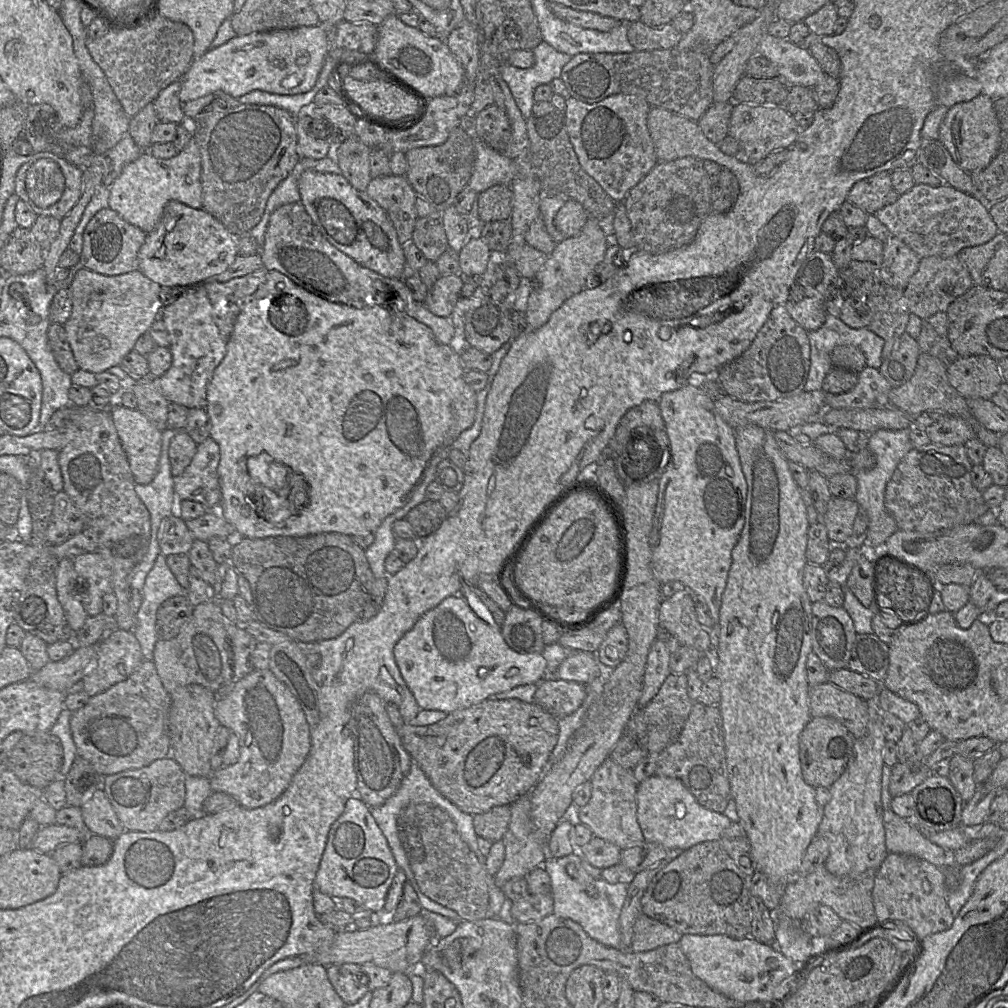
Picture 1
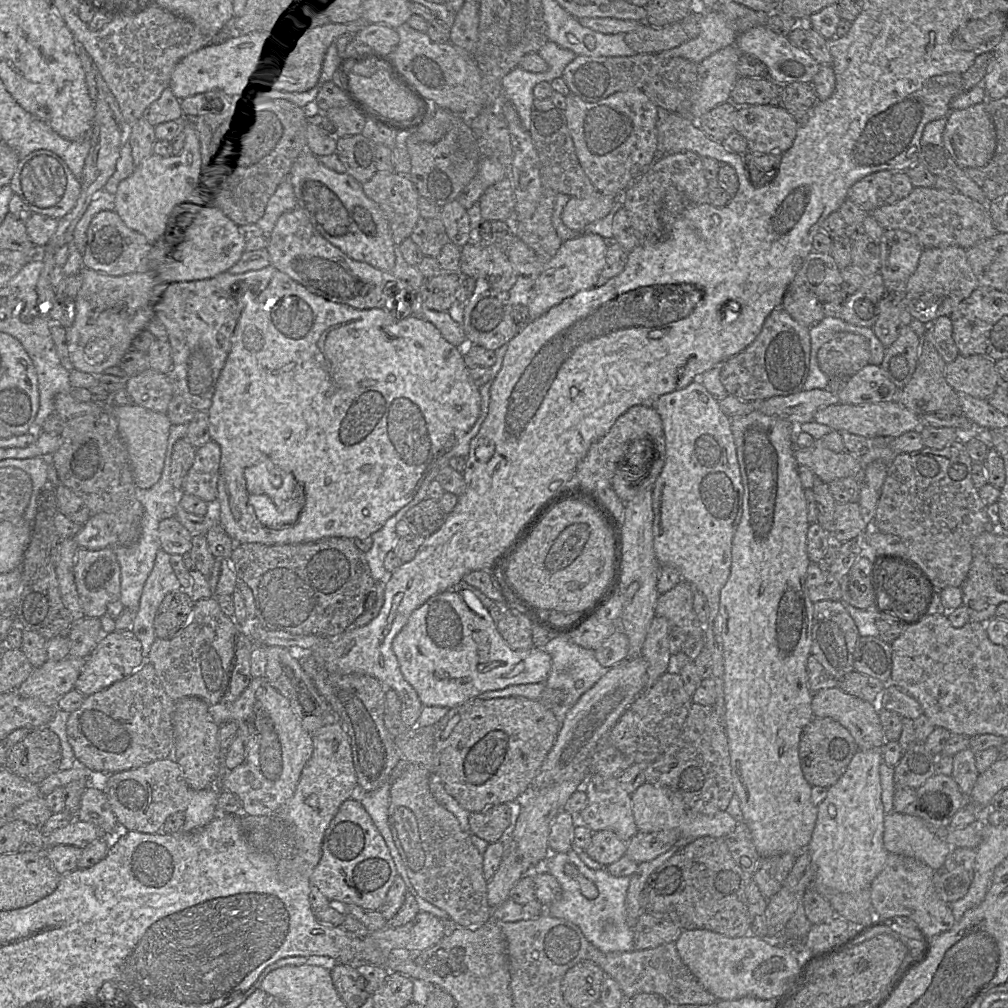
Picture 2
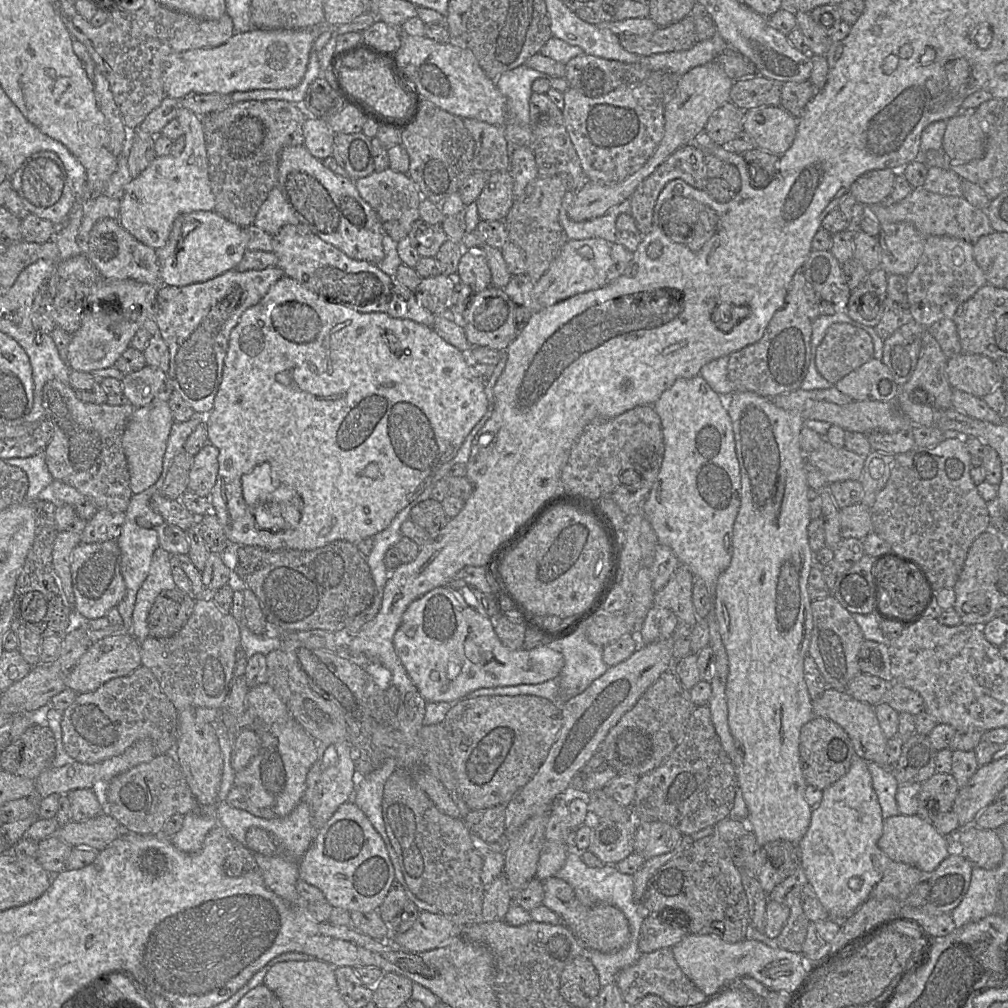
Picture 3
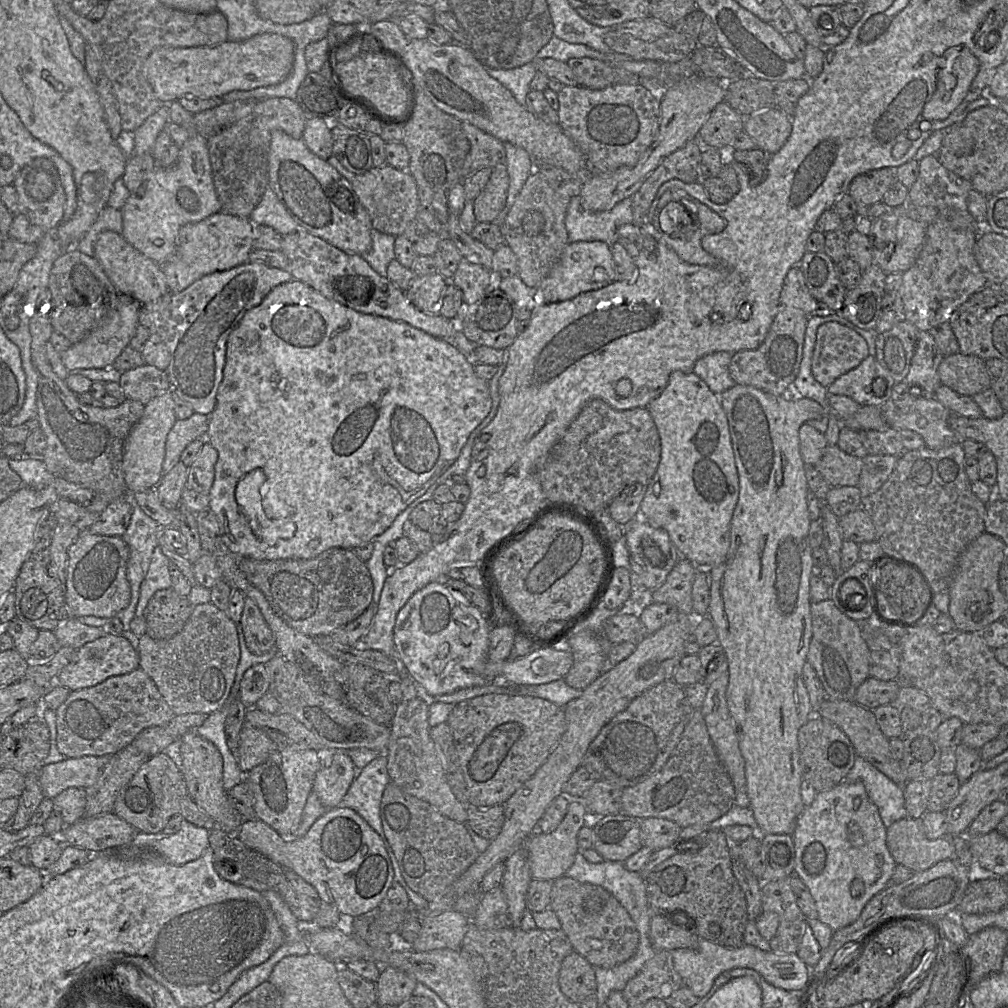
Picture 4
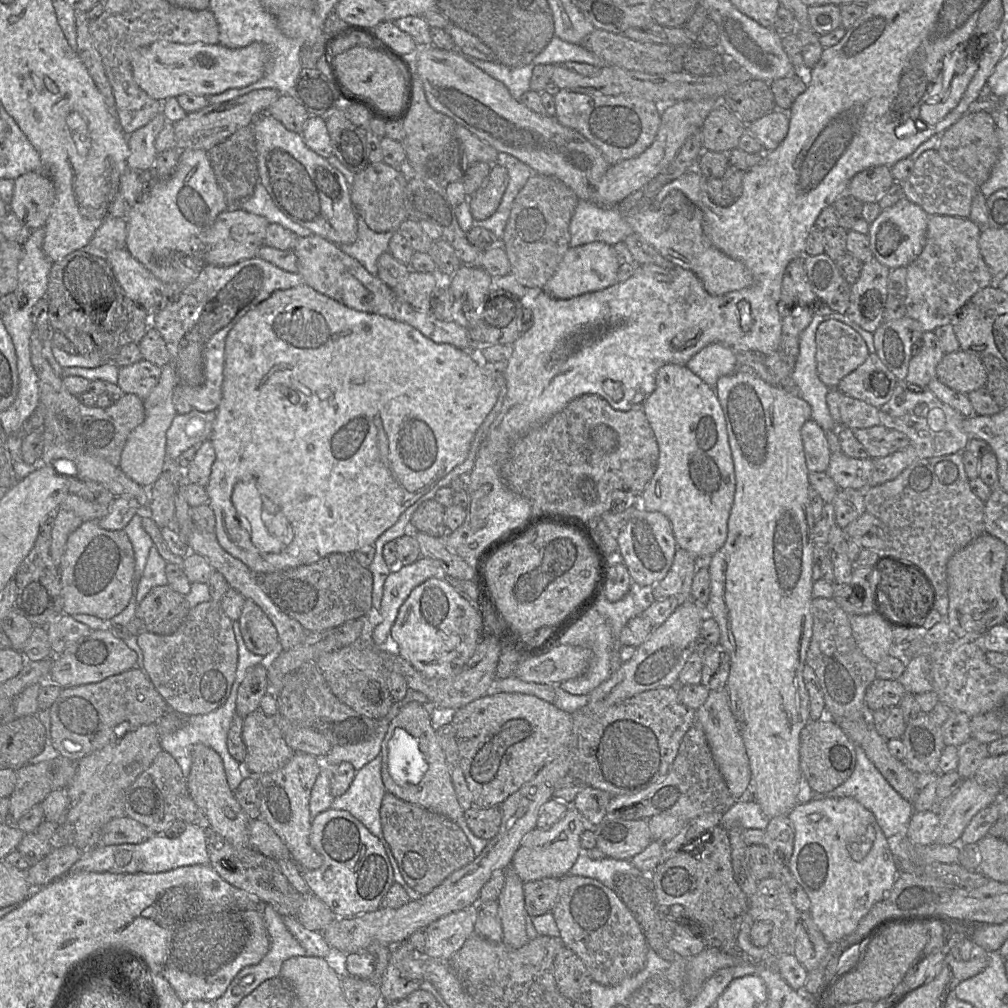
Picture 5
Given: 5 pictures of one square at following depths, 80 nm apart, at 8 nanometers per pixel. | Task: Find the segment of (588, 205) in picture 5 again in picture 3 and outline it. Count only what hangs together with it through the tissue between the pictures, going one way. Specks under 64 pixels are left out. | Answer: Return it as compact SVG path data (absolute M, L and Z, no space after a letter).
M567 191L562 198L559 221L568 240L582 240L588 238L602 238L608 243L616 242L615 225L620 214L631 212L630 200L626 199L620 204L607 210L602 216L585 220L573 221L568 216L568 210L575 198L576 192Z

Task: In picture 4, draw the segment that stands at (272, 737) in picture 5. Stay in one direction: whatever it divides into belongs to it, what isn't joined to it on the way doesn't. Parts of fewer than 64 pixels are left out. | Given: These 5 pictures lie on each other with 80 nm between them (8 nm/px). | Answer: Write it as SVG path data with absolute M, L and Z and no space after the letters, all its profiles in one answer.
M244 725L240 731L239 746L236 752L238 765L246 773L264 762L277 749L269 735L250 725Z

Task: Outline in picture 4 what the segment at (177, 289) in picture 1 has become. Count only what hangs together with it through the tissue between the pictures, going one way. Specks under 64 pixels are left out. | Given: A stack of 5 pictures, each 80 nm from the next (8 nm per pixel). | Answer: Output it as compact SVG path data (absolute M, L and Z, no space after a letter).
M119 293L108 306L108 310L96 326L82 341L74 343L60 357L65 367L71 372L75 369L103 369L113 367L114 361L129 345L137 326L142 304L133 297Z

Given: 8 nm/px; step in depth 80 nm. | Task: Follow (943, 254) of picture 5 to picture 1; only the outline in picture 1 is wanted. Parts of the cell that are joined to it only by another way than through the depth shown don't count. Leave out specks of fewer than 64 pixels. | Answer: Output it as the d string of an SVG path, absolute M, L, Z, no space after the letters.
M958 256L920 258L916 273L904 289L907 307L911 314L925 320L938 312L946 312L948 307L974 286L967 268Z

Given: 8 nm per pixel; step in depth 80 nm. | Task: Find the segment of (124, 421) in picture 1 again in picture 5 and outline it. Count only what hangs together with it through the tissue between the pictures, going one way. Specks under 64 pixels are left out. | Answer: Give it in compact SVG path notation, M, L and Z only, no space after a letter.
M170 363L164 365L162 374L156 387L144 400L145 419L129 435L121 454L120 469L135 483L150 488L166 464L166 434L177 415L173 395L177 386L175 371Z

